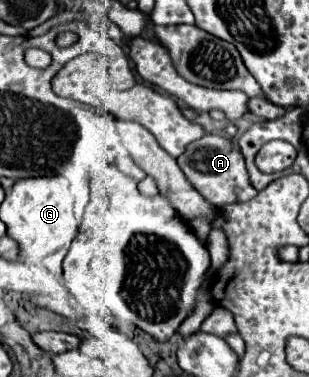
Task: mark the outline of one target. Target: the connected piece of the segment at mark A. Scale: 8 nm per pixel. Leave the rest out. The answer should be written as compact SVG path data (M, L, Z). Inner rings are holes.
M204 135L202 139L190 143L186 151L178 157L178 165L188 177L188 181L194 185L202 197L212 203L212 207L222 207L226 203L242 203L250 201L258 195L258 191L252 187L248 179L248 169L244 163L244 155L238 149L238 145L230 139L224 139L220 135Z

